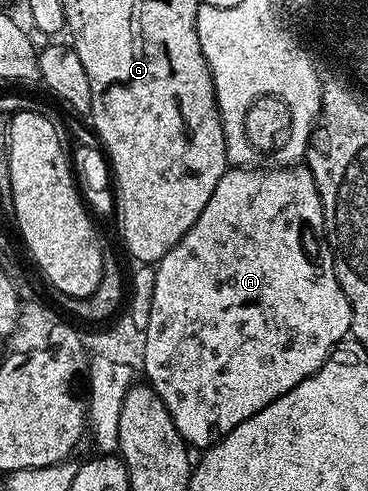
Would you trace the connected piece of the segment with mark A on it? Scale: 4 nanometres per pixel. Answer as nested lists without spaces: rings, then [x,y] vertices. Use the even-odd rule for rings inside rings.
[[[274,165],[268,171],[254,171],[254,166],[246,167],[232,166],[217,181],[217,189],[213,189],[213,197],[201,209],[201,217],[161,257],[155,267],[155,284],[153,285],[153,301],[151,302],[151,312],[149,313],[149,325],[147,326],[144,349],[144,363],[142,374],[146,382],[165,401],[165,409],[173,417],[173,425],[181,433],[181,437],[192,448],[206,449],[219,442],[224,435],[229,434],[241,421],[253,417],[265,405],[277,401],[283,394],[289,393],[305,377],[309,377],[316,369],[327,360],[327,356],[348,338],[351,329],[351,306],[341,289],[341,285],[335,276],[335,264],[330,261],[315,264],[308,257],[303,249],[303,229],[306,223],[322,224],[323,206],[321,197],[315,188],[315,182],[311,176],[311,171],[306,165]]]

